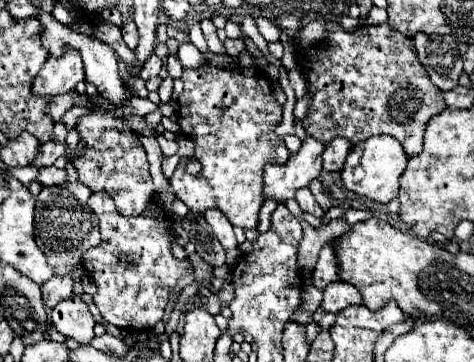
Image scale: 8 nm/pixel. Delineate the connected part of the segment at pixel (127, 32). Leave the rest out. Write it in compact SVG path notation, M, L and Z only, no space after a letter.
M133 21L125 24L122 28L122 35L125 43L130 49L135 49L139 43L139 34Z

